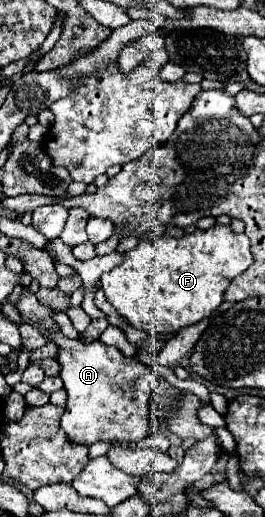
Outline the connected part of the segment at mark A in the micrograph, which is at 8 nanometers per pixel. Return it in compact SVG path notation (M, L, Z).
M61 332L49 334L49 340L59 346L59 364L65 390L69 394L61 428L69 442L91 446L95 442L137 442L151 432L149 400L157 388L157 374L137 358L119 354L117 348L101 342L83 344L69 340Z

